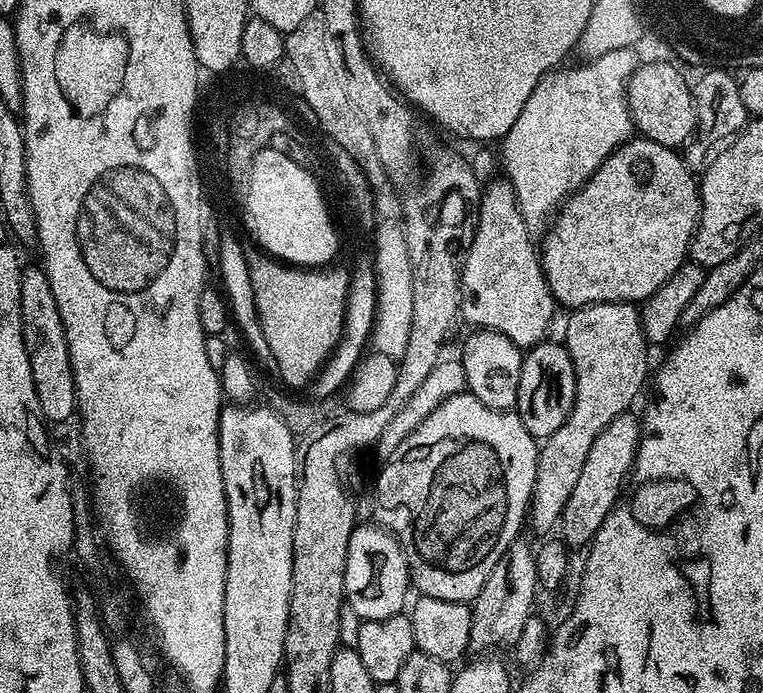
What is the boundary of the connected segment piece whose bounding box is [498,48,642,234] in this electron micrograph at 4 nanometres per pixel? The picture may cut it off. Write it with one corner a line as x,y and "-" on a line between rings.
636,48
610,50
610,54
602,54
602,58
577,63
577,68
560,66
548,72
538,82
538,86
534,86
534,94
530,94
526,106
522,106
522,114
518,114
514,126
510,126
504,139
499,141
498,154
502,172
512,183
529,232
547,233
554,217
559,213
560,205
596,173
598,166
606,162
614,149
622,147
633,135
626,89
628,79
642,63
642,57
638,53

